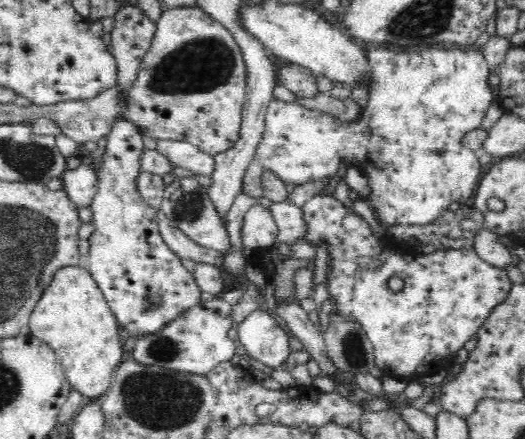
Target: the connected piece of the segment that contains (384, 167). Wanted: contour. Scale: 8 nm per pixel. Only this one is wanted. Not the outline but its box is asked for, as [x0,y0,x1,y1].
[240,45,497,227]

